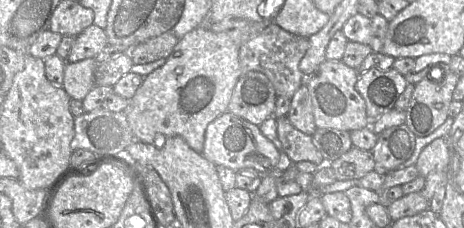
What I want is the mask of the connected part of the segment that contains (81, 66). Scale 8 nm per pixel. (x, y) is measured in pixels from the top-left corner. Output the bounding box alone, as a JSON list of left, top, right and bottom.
[62,58,98,101]

